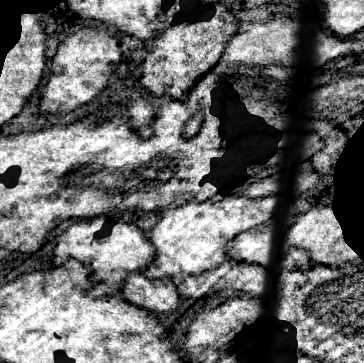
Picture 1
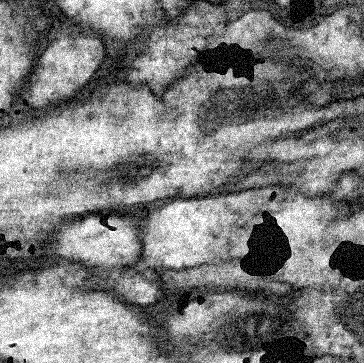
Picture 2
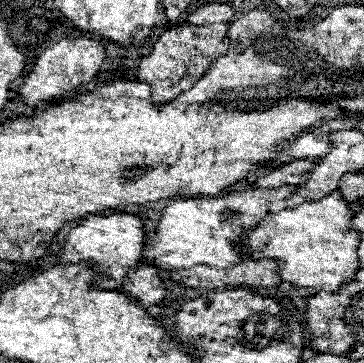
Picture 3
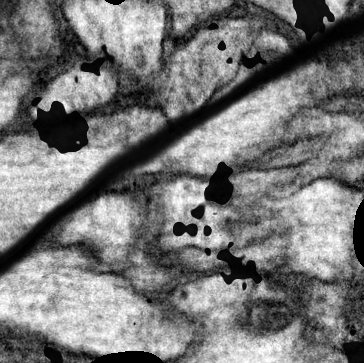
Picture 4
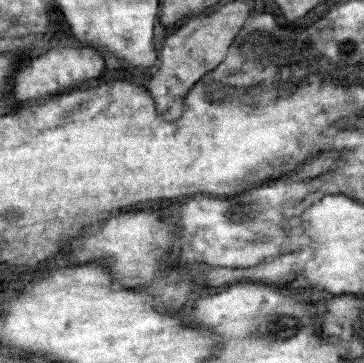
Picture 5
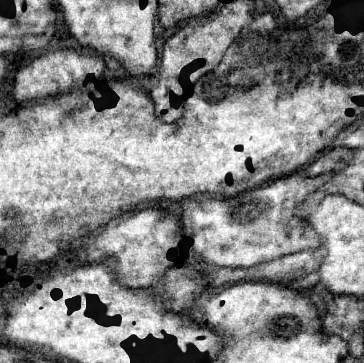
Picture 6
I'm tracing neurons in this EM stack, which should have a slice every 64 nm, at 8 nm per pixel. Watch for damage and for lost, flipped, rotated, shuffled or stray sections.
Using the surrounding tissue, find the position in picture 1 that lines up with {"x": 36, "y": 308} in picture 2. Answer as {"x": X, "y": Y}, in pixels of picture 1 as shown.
{"x": 47, "y": 311}

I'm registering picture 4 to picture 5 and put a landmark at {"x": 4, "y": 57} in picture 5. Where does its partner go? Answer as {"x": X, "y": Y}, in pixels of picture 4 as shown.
{"x": 18, "y": 79}

